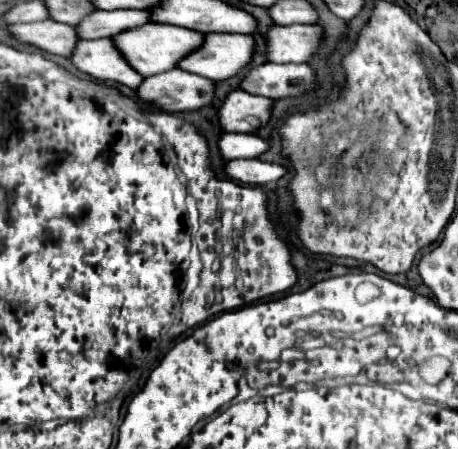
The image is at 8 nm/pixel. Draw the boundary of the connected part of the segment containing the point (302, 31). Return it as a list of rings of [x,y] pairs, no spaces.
[[[318,24],[270,26],[266,30],[266,60],[276,64],[308,62],[320,46],[322,28]]]

